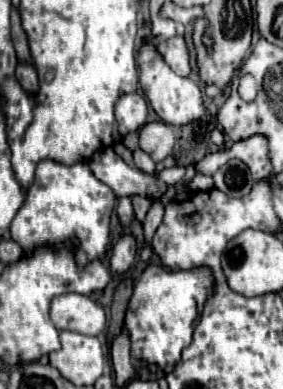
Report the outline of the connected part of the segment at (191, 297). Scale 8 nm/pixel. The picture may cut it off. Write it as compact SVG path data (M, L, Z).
M149 264L140 275L126 311L126 329L132 343L132 359L158 365L170 373L180 363L180 353L192 341L196 317L214 293L214 277L210 268L190 271L169 271L160 265Z

